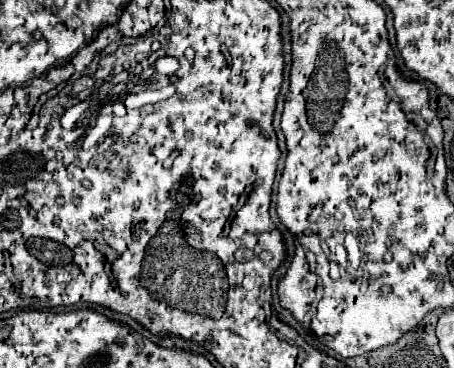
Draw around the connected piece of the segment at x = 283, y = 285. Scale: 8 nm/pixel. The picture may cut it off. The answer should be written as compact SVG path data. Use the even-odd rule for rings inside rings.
M293 257L289 269L277 283L279 303L283 309L289 309L297 323L303 323L305 313L311 309L315 299L315 273L311 273L305 257Z

